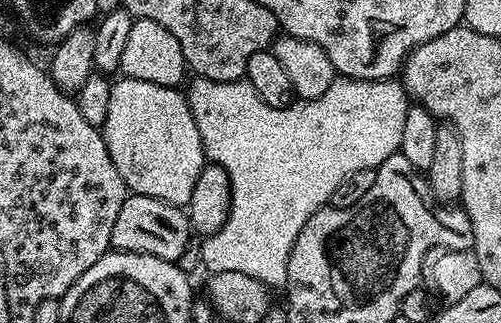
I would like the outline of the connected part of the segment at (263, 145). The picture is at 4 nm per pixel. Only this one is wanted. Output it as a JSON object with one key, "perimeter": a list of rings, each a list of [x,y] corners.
{"perimeter":[[[246,77],[234,79],[233,81],[213,81],[212,79],[192,78],[191,88],[186,88],[187,104],[193,113],[193,121],[197,121],[197,133],[201,133],[203,142],[203,154],[212,164],[223,167],[231,182],[231,211],[228,213],[227,223],[217,233],[206,236],[199,247],[199,255],[203,258],[203,263],[208,267],[208,272],[214,273],[245,273],[248,277],[257,277],[267,287],[272,289],[282,288],[287,282],[287,270],[289,269],[289,253],[293,249],[293,241],[297,241],[297,233],[309,221],[313,213],[317,213],[323,207],[330,204],[333,197],[333,189],[349,177],[349,173],[357,173],[361,169],[377,169],[389,156],[396,154],[401,145],[401,129],[405,129],[405,117],[409,106],[409,96],[407,88],[403,86],[398,78],[394,79],[374,79],[365,81],[364,79],[344,79],[336,77],[333,85],[325,89],[325,93],[316,99],[305,99],[293,101],[288,107],[274,107],[265,105],[253,89],[253,85]]]}

